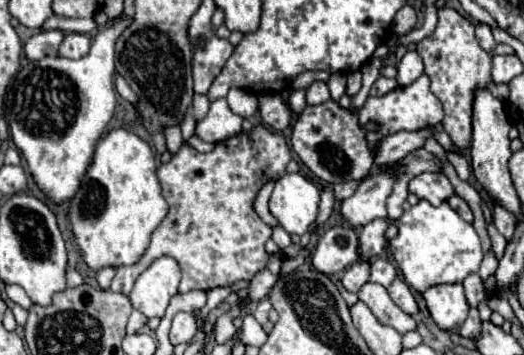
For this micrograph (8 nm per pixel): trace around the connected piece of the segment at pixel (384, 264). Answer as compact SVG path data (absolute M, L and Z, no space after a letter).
M376 259L372 261L372 273L370 281L380 283L384 287L390 287L390 283L396 279L396 267L388 259Z

